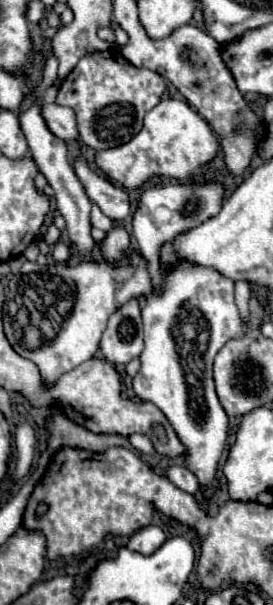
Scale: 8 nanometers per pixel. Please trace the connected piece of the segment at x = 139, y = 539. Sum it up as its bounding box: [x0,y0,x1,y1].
[128,527,166,555]

